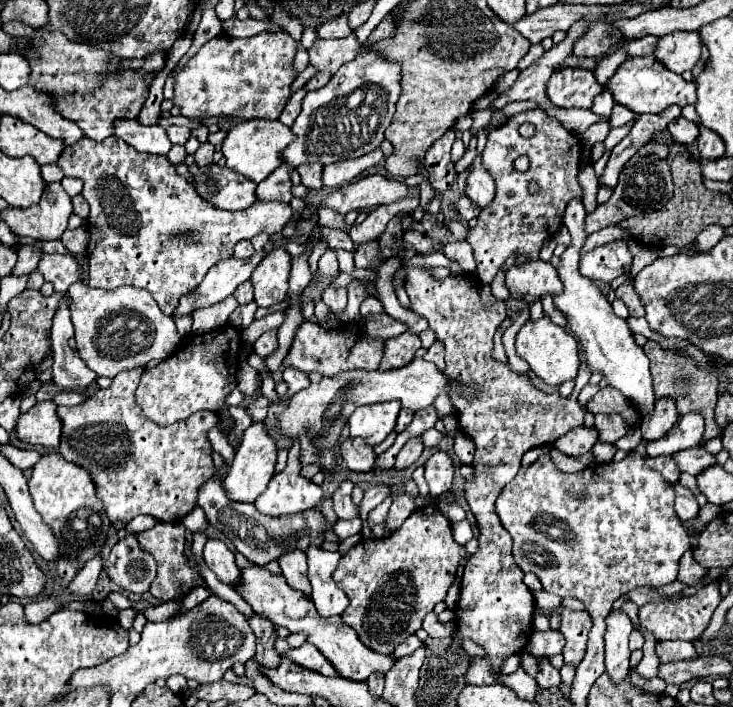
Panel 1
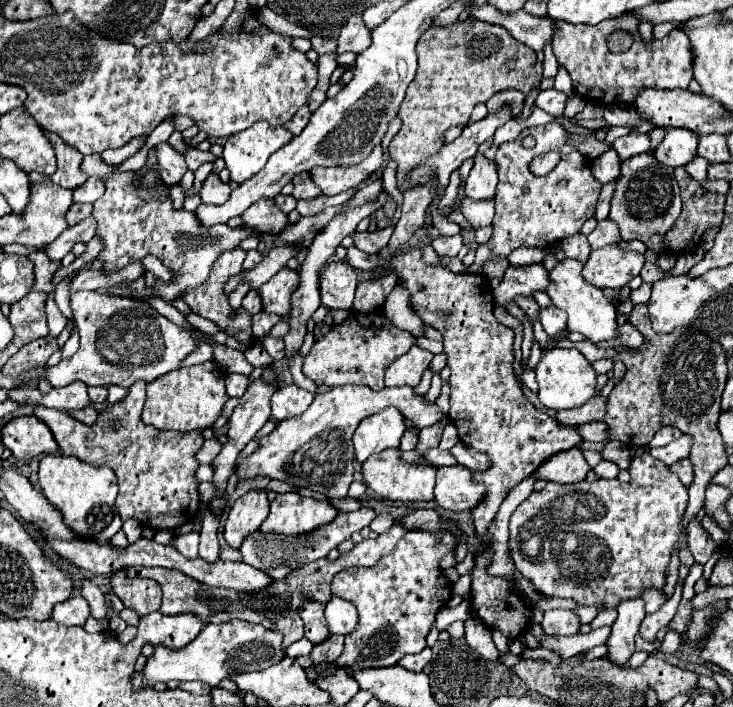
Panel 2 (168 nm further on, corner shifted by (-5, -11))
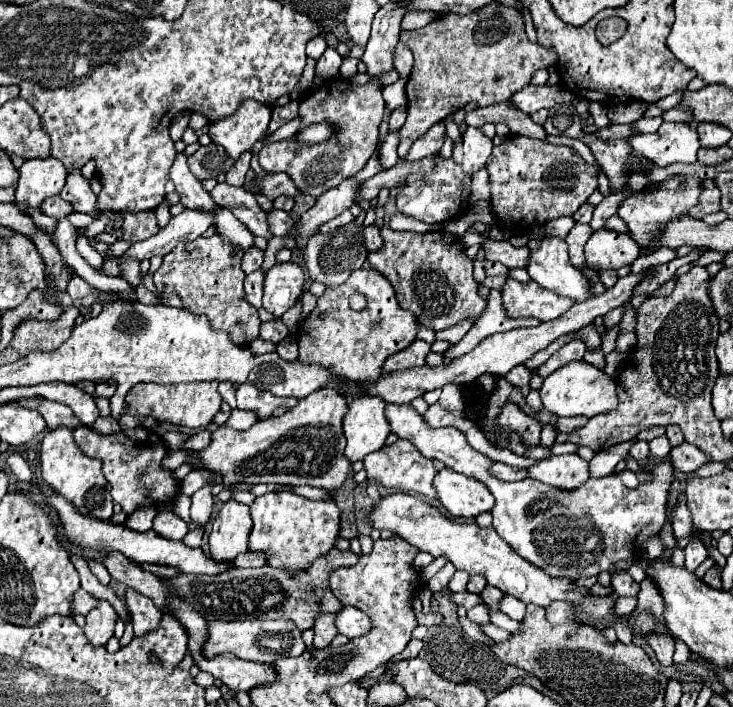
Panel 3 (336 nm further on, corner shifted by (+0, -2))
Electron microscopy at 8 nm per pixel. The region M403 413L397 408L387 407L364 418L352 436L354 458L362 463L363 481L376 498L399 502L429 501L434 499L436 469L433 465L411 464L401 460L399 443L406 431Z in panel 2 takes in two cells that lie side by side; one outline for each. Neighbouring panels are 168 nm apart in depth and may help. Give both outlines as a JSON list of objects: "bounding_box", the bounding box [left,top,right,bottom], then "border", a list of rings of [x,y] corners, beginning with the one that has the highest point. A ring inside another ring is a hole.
[{"bounding_box":[352,407,406,463],"border":[[[394,407],[384,408],[364,418],[352,436],[354,458],[362,463],[372,454],[398,448],[406,431],[403,419],[403,413]]]},{"bounding_box":[362,448,436,502],"border":[[[389,448],[378,454],[372,454],[362,462],[363,481],[376,498],[385,501],[399,500],[399,502],[429,501],[434,499],[436,484],[436,469],[433,465],[411,464],[401,460],[401,450]]]}]

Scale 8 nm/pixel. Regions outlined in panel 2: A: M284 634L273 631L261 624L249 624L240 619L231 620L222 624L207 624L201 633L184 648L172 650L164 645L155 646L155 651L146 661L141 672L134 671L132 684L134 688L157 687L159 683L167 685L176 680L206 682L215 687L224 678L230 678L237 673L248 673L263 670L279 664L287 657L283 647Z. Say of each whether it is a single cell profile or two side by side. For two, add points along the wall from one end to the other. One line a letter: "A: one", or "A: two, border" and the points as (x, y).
A: one

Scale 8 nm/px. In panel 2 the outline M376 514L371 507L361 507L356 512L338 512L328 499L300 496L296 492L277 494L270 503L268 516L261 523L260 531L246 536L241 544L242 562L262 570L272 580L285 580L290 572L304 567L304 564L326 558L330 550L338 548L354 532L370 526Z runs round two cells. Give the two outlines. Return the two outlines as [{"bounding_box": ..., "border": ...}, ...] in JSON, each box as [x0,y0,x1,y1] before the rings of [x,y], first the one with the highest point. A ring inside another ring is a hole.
[{"bounding_box":[260,492,337,536],"border":[[[296,492],[278,493],[270,503],[268,516],[261,523],[260,531],[283,536],[305,535],[331,524],[337,513],[328,499],[306,498]]]},{"bounding_box":[240,507,378,580],"border":[[[361,507],[356,512],[337,513],[331,524],[320,526],[314,532],[305,535],[283,536],[283,534],[258,531],[251,536],[246,536],[241,544],[240,553],[243,556],[241,560],[257,570],[262,570],[272,580],[285,580],[290,572],[301,569],[304,564],[326,558],[330,550],[338,548],[344,540],[351,538],[354,532],[361,532],[361,529],[370,526],[375,516],[378,514],[371,507]]]}]

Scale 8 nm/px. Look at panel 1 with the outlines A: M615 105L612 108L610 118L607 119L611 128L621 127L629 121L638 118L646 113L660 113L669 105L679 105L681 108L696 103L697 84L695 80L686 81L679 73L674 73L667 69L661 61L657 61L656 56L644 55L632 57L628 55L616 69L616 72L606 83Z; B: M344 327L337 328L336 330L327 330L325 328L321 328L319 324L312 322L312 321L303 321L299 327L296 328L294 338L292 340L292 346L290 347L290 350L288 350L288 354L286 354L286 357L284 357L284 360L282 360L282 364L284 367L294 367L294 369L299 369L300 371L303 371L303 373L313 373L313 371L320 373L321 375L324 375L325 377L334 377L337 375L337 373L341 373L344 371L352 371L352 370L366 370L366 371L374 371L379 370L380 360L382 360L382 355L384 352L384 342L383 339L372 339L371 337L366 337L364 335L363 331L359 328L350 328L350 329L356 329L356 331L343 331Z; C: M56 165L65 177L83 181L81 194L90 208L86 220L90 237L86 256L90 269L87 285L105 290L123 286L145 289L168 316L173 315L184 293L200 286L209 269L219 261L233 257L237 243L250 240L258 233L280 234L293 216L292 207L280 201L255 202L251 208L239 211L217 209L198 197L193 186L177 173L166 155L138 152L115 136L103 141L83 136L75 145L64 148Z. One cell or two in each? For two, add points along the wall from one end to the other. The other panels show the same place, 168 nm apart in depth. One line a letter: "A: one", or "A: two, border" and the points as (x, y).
A: two, border (615, 103), (618, 102), (623, 106), (627, 106), (637, 117)
B: one
C: one

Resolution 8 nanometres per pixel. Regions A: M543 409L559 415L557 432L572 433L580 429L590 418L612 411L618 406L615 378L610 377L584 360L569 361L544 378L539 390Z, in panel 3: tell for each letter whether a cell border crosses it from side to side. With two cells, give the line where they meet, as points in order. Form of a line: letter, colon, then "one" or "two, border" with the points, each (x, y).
A: two, border (559, 417), (584, 415), (589, 418)

